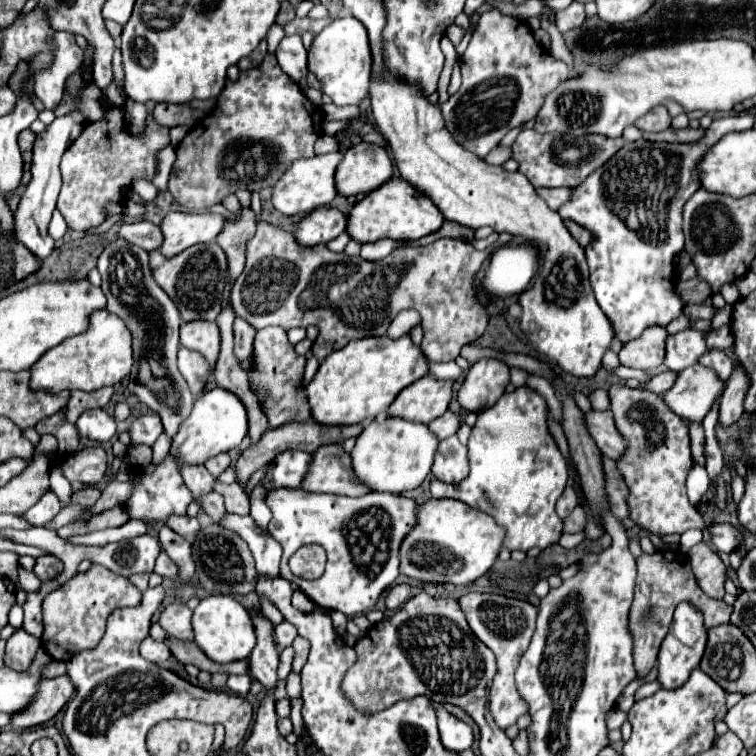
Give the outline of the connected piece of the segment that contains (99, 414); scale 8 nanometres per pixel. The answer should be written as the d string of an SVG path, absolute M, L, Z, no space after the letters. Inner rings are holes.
M86 409L76 421L78 433L92 441L108 441L116 431L116 421L104 409Z

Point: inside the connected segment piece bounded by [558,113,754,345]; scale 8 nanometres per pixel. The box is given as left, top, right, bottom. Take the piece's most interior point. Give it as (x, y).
(632, 272)

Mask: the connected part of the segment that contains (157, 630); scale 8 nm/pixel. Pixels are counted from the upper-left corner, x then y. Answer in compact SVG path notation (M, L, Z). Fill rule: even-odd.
M157 622L152 623L152 627L150 627L150 637L166 643L168 649L172 651L172 655L184 665L192 663L198 669L204 669L208 673L242 673L242 675L250 673L250 669L248 669L250 663L246 663L246 659L238 661L238 663L214 663L212 659L206 659L206 655L202 655L202 651L198 651L196 643L192 643L192 641L184 643L180 639L166 635L166 631L162 631L162 627Z

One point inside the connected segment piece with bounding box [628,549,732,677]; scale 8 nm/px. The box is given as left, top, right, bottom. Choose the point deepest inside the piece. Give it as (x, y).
(665, 579)

